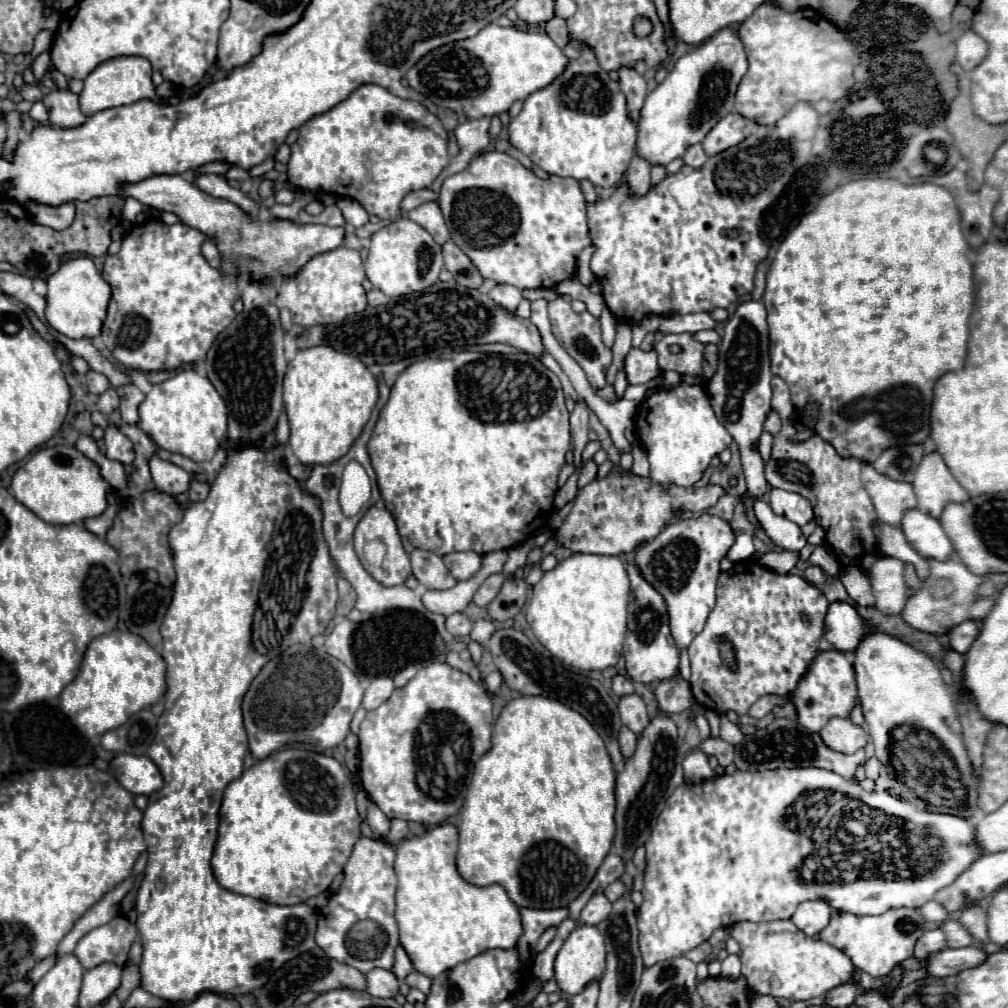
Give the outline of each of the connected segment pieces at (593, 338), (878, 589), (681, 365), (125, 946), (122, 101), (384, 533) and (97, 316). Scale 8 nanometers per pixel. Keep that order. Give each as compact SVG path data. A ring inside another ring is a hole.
M561 296L553 302L549 302L549 320L553 326L553 334L557 332L563 348L569 352L569 356L583 368L587 374L589 384L593 390L601 390L605 386L605 372L609 366L605 366L605 344L601 340L601 326L595 316L591 316L587 310L585 312L575 312L571 304L567 304Z
M883 556L871 566L869 574L875 594L875 608L883 614L901 614L909 596L905 584L905 564L897 558Z
M691 332L683 334L665 334L657 344L655 352L659 356L659 368L665 370L675 370L679 374L693 374L701 376L701 364L703 364L703 344L693 338ZM669 344L681 344L685 352L681 354L669 354Z
M117 916L109 924L103 924L85 934L75 946L75 956L85 970L91 970L103 962L111 962L123 968L135 938L135 924L131 924L125 916Z
M117 56L111 58L103 64L99 64L85 80L83 80L83 90L79 94L79 106L85 116L93 116L101 110L115 108L115 106L125 106L133 104L139 100L153 100L155 96L155 86L151 82L151 64L147 58L141 56Z
M377 506L369 508L355 528L355 552L357 552L363 568L383 586L403 584L405 578L411 574L409 554L401 546L401 536L397 532L397 524L387 510L379 510Z
M75 258L65 264L47 280L47 322L69 338L95 338L101 334L107 304L111 298L109 284L101 278L91 258Z

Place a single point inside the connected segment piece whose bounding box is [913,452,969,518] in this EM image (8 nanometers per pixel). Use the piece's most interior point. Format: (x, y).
(934, 485)

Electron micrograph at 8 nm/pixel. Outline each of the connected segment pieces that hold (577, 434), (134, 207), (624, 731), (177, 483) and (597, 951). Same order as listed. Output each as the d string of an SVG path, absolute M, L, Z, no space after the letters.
M577 402L575 410L571 412L571 442L573 442L573 454L575 454L575 462L573 462L575 468L581 468L581 452L589 442L587 420L589 420L589 416L587 416L585 406L581 402Z
M125 198L125 206L123 206L123 218L129 222L135 222L135 218L143 212L141 202L137 202L135 198Z
M621 726L619 730L619 746L621 746L621 754L625 760L633 756L633 750L637 746L637 736L627 726Z
M153 456L149 466L151 466L153 482L161 492L167 492L167 494L175 496L175 494L183 494L183 492L189 490L191 474L185 472L183 468L175 466L173 462L161 460L159 456Z
M587 924L575 926L575 930L567 936L555 958L555 980L559 990L567 996L575 996L589 982L601 980L603 972L605 972L605 942L601 938L601 932L595 926L587 926Z

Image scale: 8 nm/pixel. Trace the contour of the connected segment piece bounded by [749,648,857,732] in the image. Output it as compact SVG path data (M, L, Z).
M819 650L817 656L811 660L807 672L801 676L797 688L791 694L783 694L783 696L767 696L767 698L759 698L751 710L749 716L753 718L765 718L767 714L773 712L773 708L777 706L785 706L789 700L795 704L795 712L797 712L797 722L801 726L805 726L807 730L819 732L829 718L833 716L849 716L851 708L855 704L857 698L857 682L855 682L855 674L853 674L853 662L849 656L841 654L839 650Z

